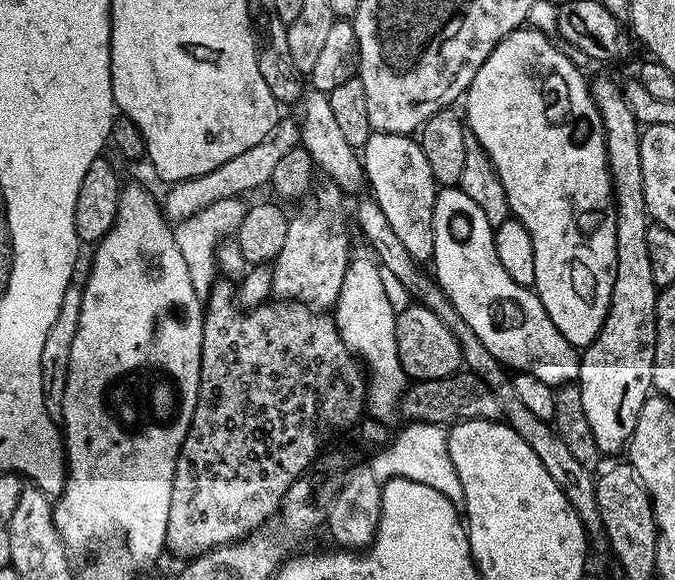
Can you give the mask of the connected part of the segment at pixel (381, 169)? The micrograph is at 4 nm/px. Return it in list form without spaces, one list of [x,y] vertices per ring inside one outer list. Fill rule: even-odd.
[[[373,132],[362,149],[362,163],[371,199],[382,206],[386,222],[390,222],[402,246],[406,246],[406,254],[418,262],[431,261],[434,254],[432,223],[438,185],[434,174],[430,174],[430,162],[426,162],[426,154],[422,154],[419,139],[408,134]]]

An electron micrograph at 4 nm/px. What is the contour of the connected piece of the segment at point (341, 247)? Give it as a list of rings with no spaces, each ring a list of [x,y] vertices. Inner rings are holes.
[[[331,182],[317,183],[299,205],[300,213],[288,222],[286,242],[272,264],[272,296],[284,302],[307,304],[313,310],[328,310],[342,290],[342,278],[350,259],[348,228],[344,225],[345,193]]]

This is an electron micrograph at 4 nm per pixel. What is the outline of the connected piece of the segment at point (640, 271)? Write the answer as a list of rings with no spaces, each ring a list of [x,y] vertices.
[[[600,76],[595,81],[591,81],[592,97],[600,111],[602,118],[602,130],[606,138],[606,154],[608,155],[608,172],[612,176],[612,199],[616,205],[616,273],[614,274],[614,290],[610,294],[610,306],[594,342],[590,342],[588,347],[580,352],[580,375],[578,383],[582,394],[582,406],[586,409],[586,419],[590,422],[590,431],[594,434],[594,442],[598,444],[598,450],[605,457],[612,456],[615,452],[623,453],[627,449],[630,438],[634,434],[634,426],[638,426],[638,414],[642,414],[642,406],[648,401],[650,393],[653,391],[652,375],[654,374],[654,350],[656,349],[656,297],[658,289],[654,282],[654,274],[650,270],[650,257],[646,247],[646,230],[650,223],[648,207],[646,206],[646,194],[644,193],[644,183],[642,182],[642,154],[640,153],[641,125],[637,124],[634,114],[630,111],[630,106],[626,106],[621,85],[615,84],[608,76]]]

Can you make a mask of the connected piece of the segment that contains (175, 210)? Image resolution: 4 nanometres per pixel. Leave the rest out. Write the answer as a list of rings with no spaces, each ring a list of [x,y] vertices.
[[[281,118],[274,130],[258,142],[258,146],[250,146],[250,150],[245,150],[243,154],[238,154],[235,158],[230,158],[230,162],[222,162],[218,170],[210,170],[210,174],[195,176],[189,180],[179,180],[171,185],[162,196],[162,211],[169,221],[179,222],[198,214],[198,210],[206,210],[206,206],[214,206],[214,202],[225,200],[231,196],[243,197],[244,192],[252,192],[255,188],[260,188],[271,181],[274,174],[274,166],[281,158],[294,150],[300,144],[300,125],[295,119]]]

